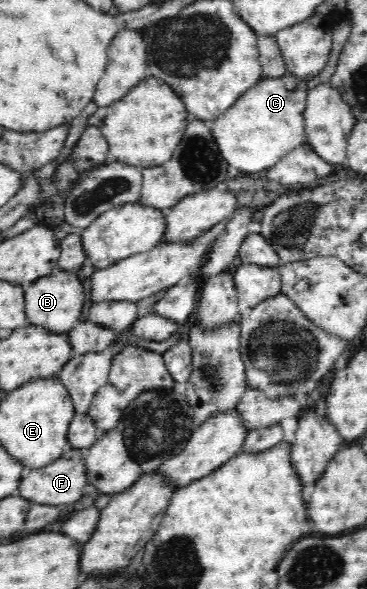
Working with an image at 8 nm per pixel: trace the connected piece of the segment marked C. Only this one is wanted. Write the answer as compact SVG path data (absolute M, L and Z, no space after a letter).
M288 71L279 78L263 77L213 121L211 132L219 144L221 157L243 172L262 172L277 164L279 156L305 144L303 116L307 97L306 80Z

